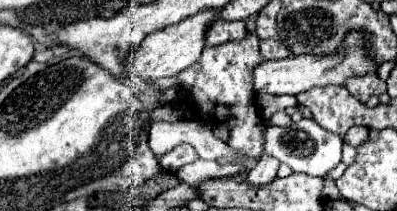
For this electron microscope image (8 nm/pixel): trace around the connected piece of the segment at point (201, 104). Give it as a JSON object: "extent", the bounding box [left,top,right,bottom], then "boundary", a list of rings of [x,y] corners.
{"extent":[178,30,264,158],"boundary":[[[250,30],[242,40],[230,40],[202,50],[202,56],[178,74],[178,92],[184,102],[192,104],[210,122],[222,122],[230,130],[228,146],[242,158],[260,158],[264,154],[264,118],[256,108],[252,72],[264,62],[258,48],[258,34]]]}

